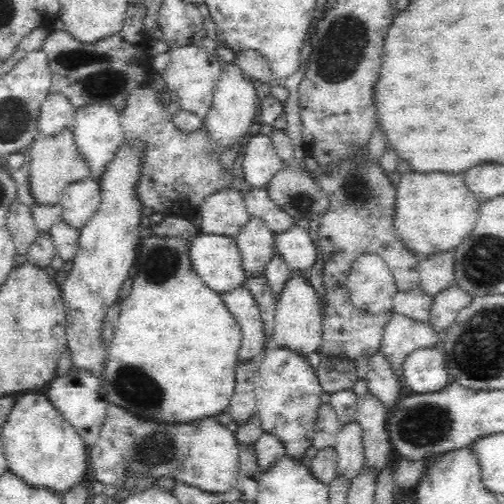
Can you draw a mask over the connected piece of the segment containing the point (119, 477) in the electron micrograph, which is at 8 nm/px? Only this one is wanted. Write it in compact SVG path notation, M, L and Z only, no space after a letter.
M108 403L99 437L89 446L92 478L104 484L120 489L124 483L124 473L137 472L138 476L171 476L177 481L196 485L210 494L224 494L232 490L239 482L240 445L236 444L233 432L218 423L215 417L204 418L184 426L154 425L152 422L140 422L113 403Z

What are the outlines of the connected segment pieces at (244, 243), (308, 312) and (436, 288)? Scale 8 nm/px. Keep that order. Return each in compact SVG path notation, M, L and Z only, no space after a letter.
M249 220L246 226L238 232L238 236L233 238L238 249L238 255L240 255L240 265L242 266L242 271L244 271L244 279L246 279L244 286L248 286L248 282L265 279L268 266L271 264L274 256L269 242L271 232L272 230L266 228L261 222Z
M292 272L287 290L284 290L280 303L275 310L275 326L273 329L277 348L289 350L300 358L310 356L312 352L319 352L324 342L322 328L322 312L319 309L319 300L314 290L308 286L308 282L297 278L296 272Z
M453 253L437 255L420 262L417 287L430 301L448 291L454 284Z

